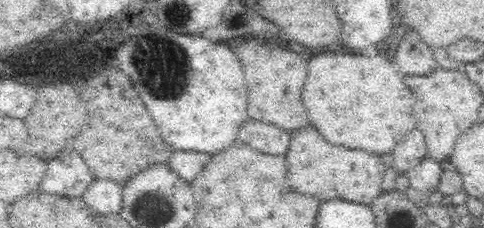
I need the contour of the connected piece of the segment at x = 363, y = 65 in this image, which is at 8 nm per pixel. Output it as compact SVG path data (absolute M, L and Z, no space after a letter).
M322 54L310 60L310 70L308 78L304 84L302 92L304 106L308 110L308 116L312 124L324 134L326 142L336 144L336 146L346 146L352 150L368 150L374 154L384 154L392 152L414 128L416 128L416 118L414 118L414 96L412 92L404 86L402 76L390 66L382 56L360 56L360 54Z

